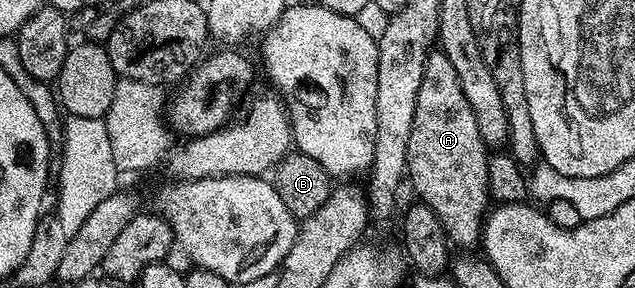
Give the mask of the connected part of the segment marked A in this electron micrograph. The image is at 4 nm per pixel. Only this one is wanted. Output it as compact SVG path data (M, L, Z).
M431 51L426 56L424 77L420 83L420 91L416 95L416 115L412 115L412 136L408 138L406 176L408 185L414 188L414 193L418 196L415 198L421 204L432 207L432 211L436 211L436 219L440 219L447 238L455 246L477 246L482 236L484 218L490 201L487 156L488 147L480 139L476 115L472 115L472 107L468 107L468 99L464 99L460 78L456 76L448 55L444 55L441 51Z

